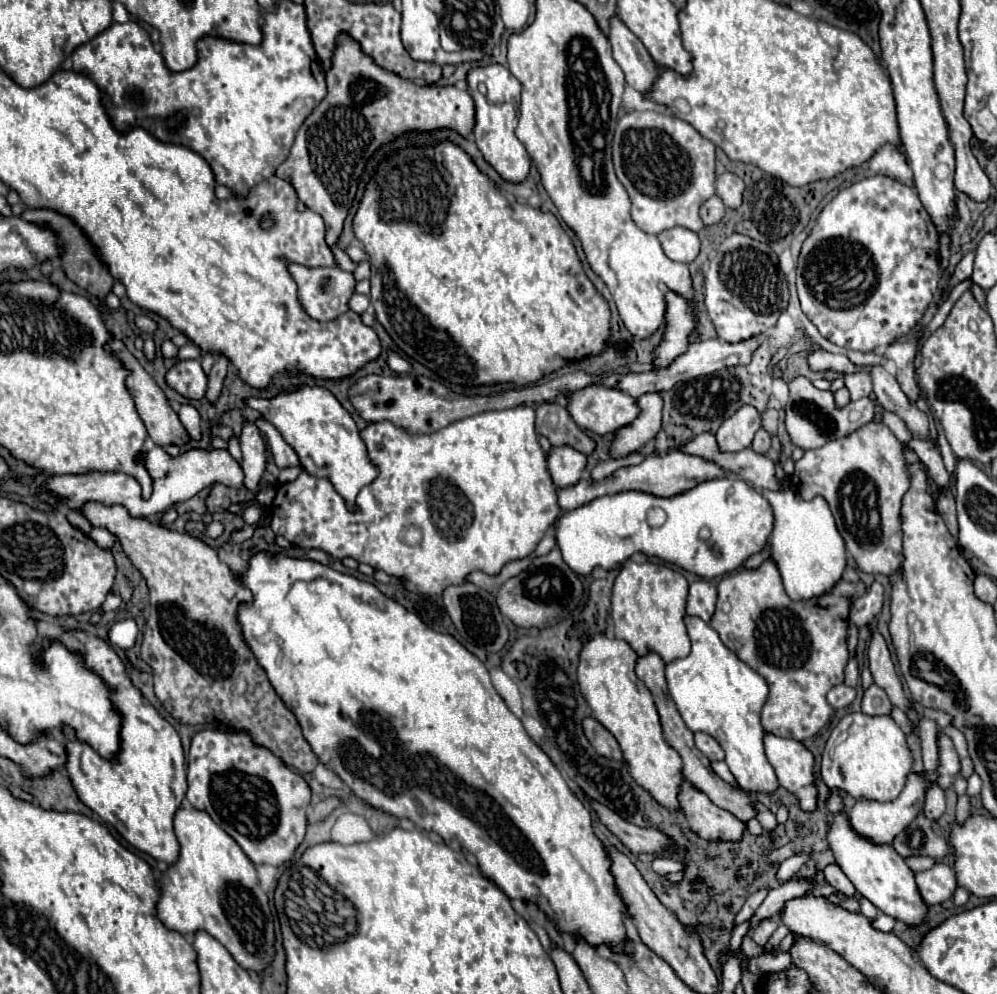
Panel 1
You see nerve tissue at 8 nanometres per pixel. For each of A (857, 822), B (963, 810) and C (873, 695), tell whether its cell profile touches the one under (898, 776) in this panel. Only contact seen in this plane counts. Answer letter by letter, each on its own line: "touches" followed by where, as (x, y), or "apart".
A: touches (886, 800)
B: apart
C: touches (875, 714)

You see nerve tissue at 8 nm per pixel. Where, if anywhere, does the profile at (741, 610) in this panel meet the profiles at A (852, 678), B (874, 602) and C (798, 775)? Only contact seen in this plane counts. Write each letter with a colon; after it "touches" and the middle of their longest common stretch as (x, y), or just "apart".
A: touches (844, 668)
B: touches (851, 605)
C: touches (785, 737)

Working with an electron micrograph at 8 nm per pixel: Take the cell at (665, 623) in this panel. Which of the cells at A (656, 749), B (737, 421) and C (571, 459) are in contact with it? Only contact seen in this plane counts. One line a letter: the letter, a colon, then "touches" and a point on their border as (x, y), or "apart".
A: touches (627, 644)
B: apart
C: apart

